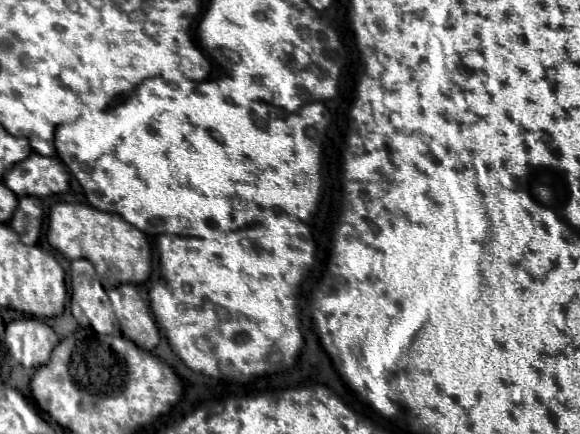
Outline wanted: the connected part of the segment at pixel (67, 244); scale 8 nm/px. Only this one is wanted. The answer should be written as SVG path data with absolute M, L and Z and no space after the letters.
M60 202L50 210L50 224L46 236L50 246L62 252L68 260L90 260L106 290L120 284L142 284L150 276L148 242L144 234L132 224L124 222L118 214L100 212L86 204Z

